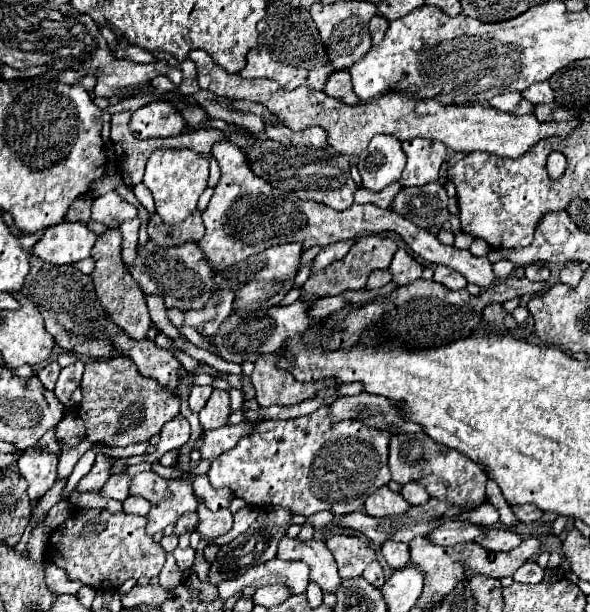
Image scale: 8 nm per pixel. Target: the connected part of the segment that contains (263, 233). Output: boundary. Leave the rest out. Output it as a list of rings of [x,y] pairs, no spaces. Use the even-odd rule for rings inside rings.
[[[221,142],[213,146],[211,154],[219,162],[221,178],[215,186],[215,194],[209,206],[203,212],[203,224],[207,232],[199,242],[199,248],[203,252],[203,258],[215,268],[215,272],[223,272],[227,266],[237,264],[247,256],[259,254],[275,244],[299,242],[303,250],[309,250],[313,246],[325,248],[329,244],[351,240],[361,234],[377,234],[391,230],[397,232],[405,240],[405,244],[427,262],[449,266],[451,270],[461,272],[469,282],[479,284],[481,288],[489,288],[495,282],[491,262],[485,256],[479,258],[473,256],[469,250],[445,246],[437,240],[435,234],[415,226],[413,222],[407,222],[403,216],[395,214],[393,210],[383,210],[375,204],[353,204],[351,208],[337,212],[319,202],[299,200],[293,194],[283,194],[277,188],[273,188],[269,182],[265,182],[263,178],[251,172],[247,154],[239,146]]]

